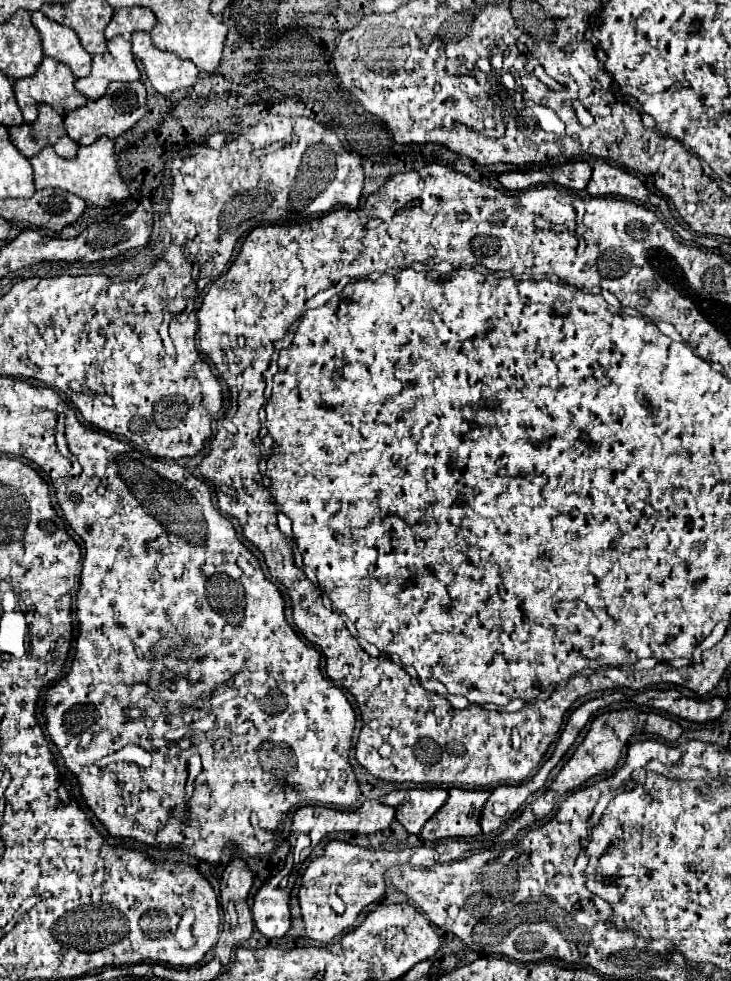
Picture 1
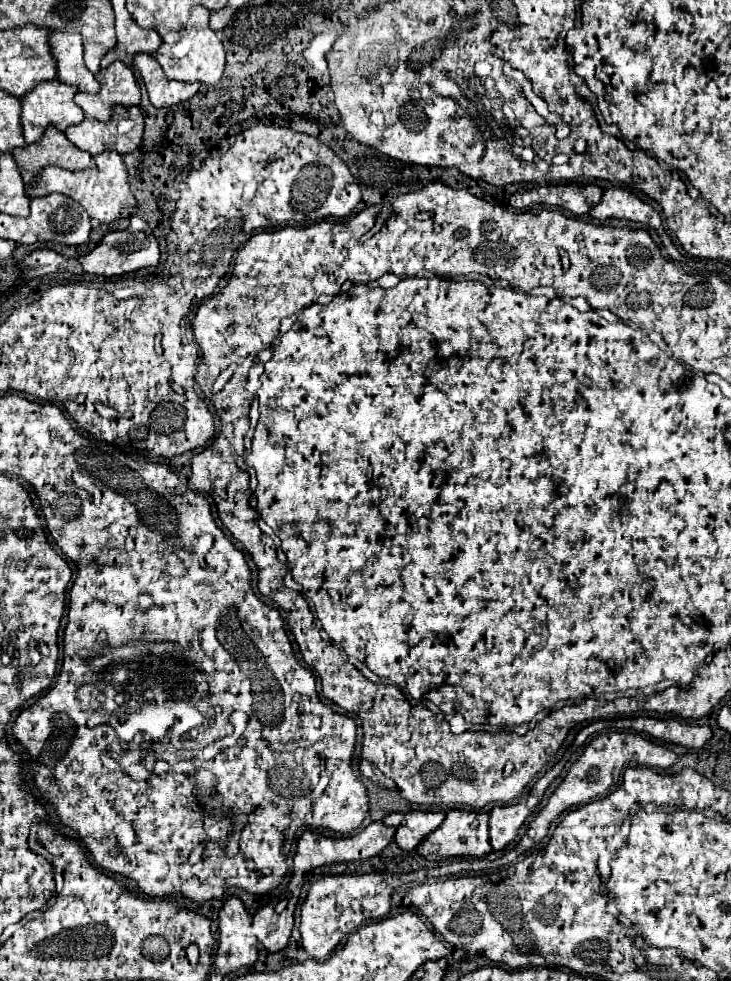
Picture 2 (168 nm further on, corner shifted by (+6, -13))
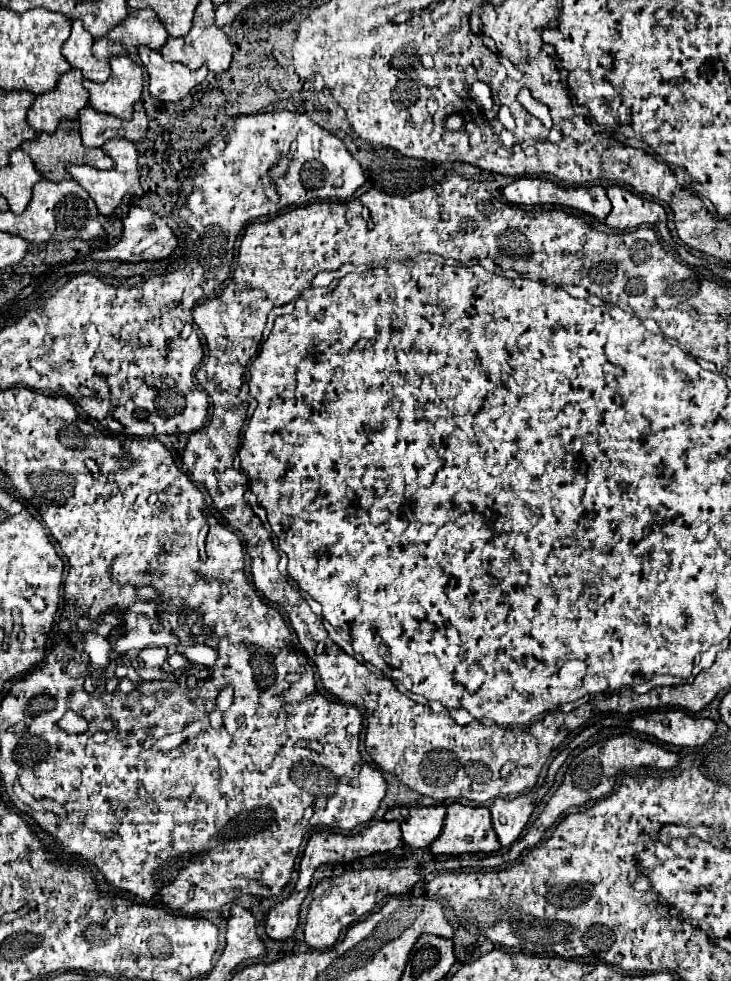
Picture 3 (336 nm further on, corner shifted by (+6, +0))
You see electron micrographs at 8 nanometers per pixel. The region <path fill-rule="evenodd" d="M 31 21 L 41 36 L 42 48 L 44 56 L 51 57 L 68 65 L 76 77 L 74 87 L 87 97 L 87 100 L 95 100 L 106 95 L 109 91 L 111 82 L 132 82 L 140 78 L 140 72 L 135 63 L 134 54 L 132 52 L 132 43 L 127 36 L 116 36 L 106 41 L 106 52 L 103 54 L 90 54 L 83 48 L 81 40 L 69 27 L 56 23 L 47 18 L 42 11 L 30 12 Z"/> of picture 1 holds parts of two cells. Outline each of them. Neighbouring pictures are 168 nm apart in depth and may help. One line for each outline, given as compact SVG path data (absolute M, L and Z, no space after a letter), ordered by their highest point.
M32 11L30 17L41 36L44 56L68 65L76 78L87 77L92 69L92 54L83 48L75 31L47 18L42 11Z
M116 36L106 41L106 52L92 54L91 72L87 77L76 78L74 87L87 100L95 100L106 95L111 82L137 81L139 73L129 37Z

